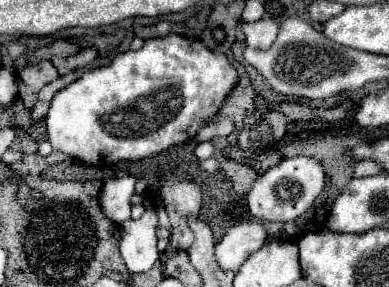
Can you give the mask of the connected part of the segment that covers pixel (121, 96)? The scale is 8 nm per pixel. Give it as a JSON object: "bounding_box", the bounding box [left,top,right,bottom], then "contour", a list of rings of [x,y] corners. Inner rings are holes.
{"bounding_box":[45,34,237,166],"contour":[[[179,34],[145,40],[143,48],[117,54],[111,64],[85,72],[79,80],[55,94],[45,118],[49,142],[55,150],[95,166],[153,156],[169,146],[193,140],[197,130],[221,110],[237,78],[237,70],[231,66],[227,56],[213,54],[213,50],[209,50],[201,40]],[[159,90],[167,90],[171,96],[153,96]]]}

